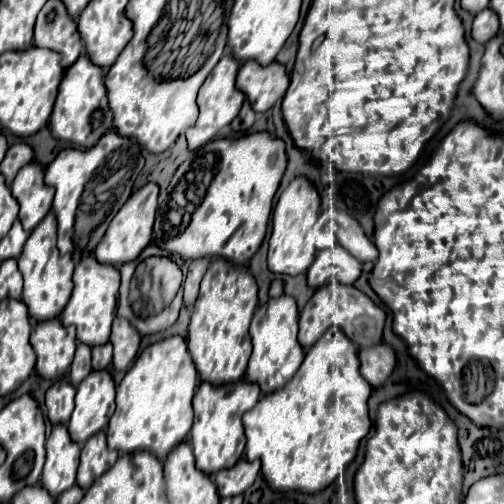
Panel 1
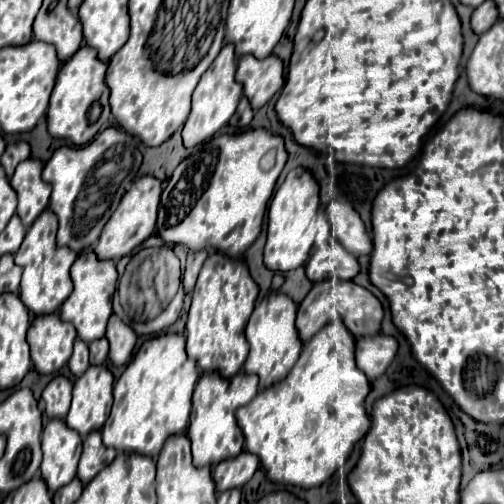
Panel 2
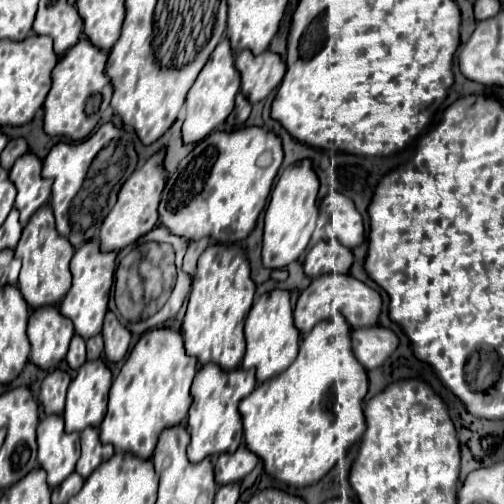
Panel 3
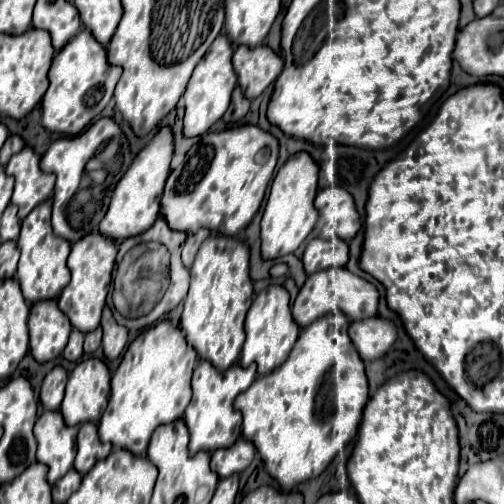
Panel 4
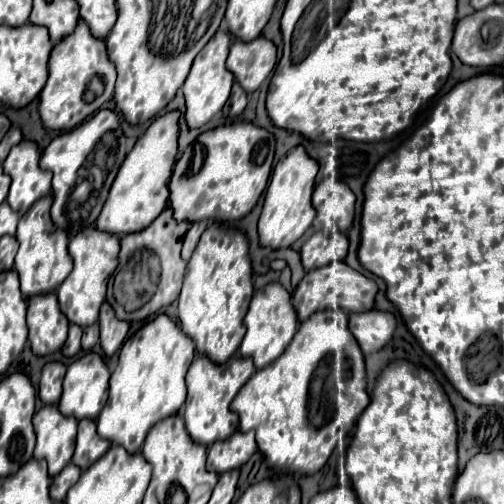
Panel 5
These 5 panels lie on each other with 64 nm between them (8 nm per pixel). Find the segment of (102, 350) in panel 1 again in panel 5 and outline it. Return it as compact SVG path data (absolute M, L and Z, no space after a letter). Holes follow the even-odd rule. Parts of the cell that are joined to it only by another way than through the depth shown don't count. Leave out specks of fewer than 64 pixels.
M92 324L88 328L84 328L84 336L82 336L82 350L84 352L90 352L100 340L100 330L98 330L98 324Z

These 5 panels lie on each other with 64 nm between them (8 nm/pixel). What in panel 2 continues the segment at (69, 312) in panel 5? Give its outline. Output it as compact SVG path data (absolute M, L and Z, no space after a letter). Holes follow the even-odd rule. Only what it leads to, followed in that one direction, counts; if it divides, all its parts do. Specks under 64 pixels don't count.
M84 250L72 266L72 280L74 280L74 292L62 304L60 318L64 322L72 322L78 330L78 338L90 344L94 340L104 338L108 318L112 316L112 294L116 292L118 286L116 264L112 260L98 260L98 256L92 250Z

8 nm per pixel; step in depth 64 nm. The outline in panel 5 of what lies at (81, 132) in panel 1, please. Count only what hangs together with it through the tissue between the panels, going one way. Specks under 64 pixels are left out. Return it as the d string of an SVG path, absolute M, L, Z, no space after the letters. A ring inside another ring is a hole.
M84 20L78 22L72 36L66 36L60 44L54 46L48 64L48 82L40 94L40 118L50 130L70 130L72 116L76 116L84 106L84 90L94 76L104 76L108 68L106 44L100 38L94 38Z

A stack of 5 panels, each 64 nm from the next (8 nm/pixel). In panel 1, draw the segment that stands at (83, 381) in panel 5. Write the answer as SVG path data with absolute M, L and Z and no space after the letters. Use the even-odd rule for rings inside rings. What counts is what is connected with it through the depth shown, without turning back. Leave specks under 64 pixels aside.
M94 370L76 390L76 408L68 422L68 432L76 444L84 444L90 436L104 430L108 410L114 406L116 384L106 370Z

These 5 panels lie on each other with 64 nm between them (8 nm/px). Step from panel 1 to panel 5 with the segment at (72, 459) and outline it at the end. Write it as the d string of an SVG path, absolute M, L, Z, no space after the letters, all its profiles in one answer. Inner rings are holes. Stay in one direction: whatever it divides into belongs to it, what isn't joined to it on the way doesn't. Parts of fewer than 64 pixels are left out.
M44 406L34 414L34 458L48 462L48 474L58 476L72 460L78 420L60 414L56 406Z

